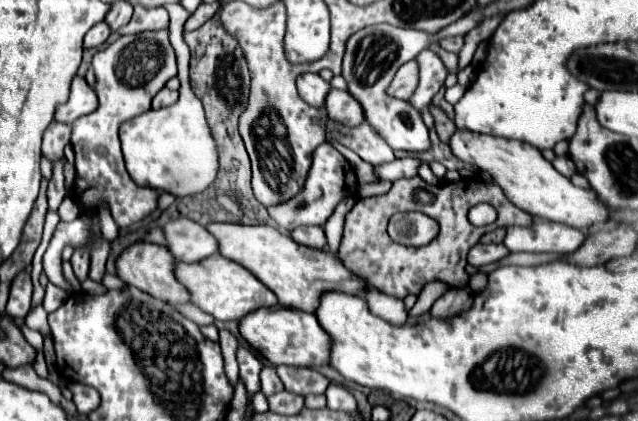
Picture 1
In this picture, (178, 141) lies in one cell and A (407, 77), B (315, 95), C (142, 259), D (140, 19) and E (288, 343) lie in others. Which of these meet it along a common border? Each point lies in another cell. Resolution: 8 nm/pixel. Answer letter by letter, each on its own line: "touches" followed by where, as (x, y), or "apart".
A: apart
B: apart
C: apart
D: touches (168, 16)
E: apart

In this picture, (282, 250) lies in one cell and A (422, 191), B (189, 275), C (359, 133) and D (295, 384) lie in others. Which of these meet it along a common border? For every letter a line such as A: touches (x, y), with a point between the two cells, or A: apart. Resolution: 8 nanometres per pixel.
A: touches (353, 272)
B: touches (252, 273)
C: apart
D: apart

